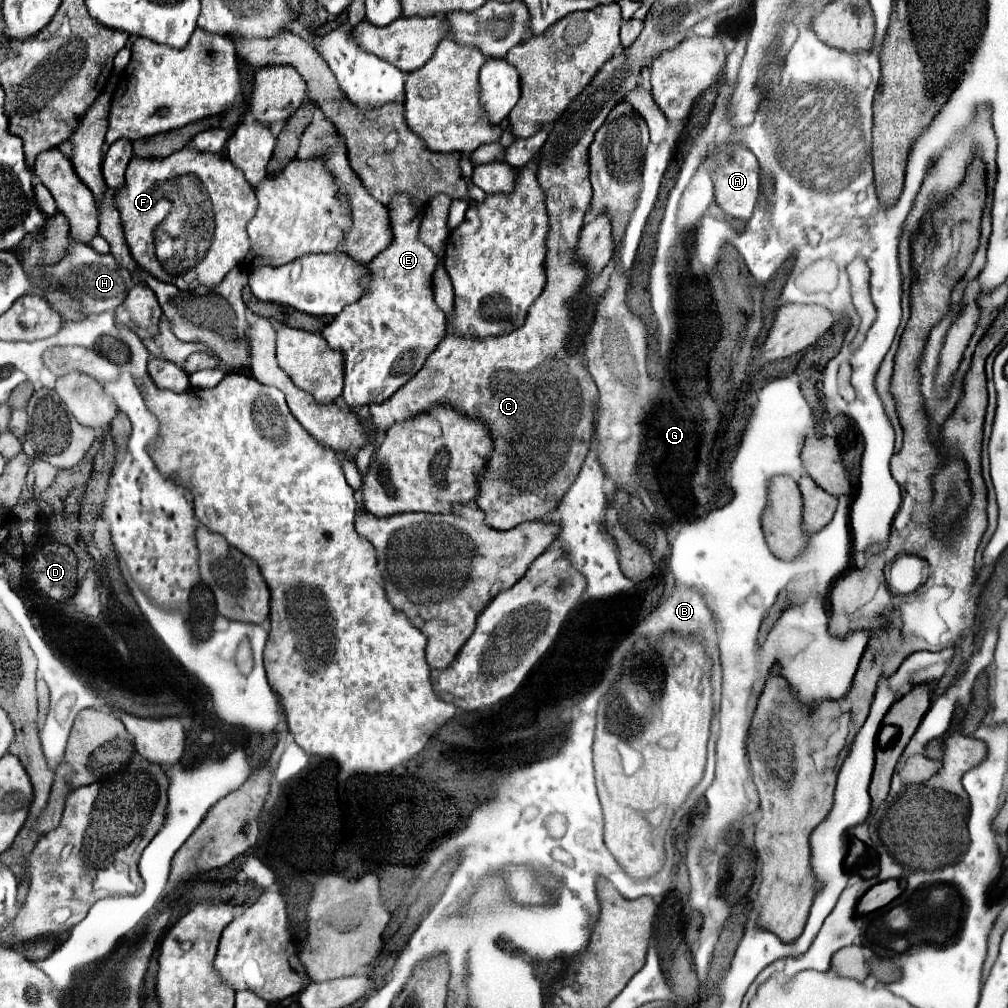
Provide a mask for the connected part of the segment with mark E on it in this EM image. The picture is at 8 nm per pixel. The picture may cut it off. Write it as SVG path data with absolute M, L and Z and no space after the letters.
M397 194L389 206L389 224L393 232L391 244L367 262L369 284L367 292L353 304L347 304L335 320L321 332L333 350L339 350L345 358L345 388L343 398L351 408L381 404L391 398L403 384L407 384L425 364L427 356L437 348L445 336L445 314L439 310L433 298L433 272L437 256L419 240L419 226L423 220L423 204L413 204L407 194Z

